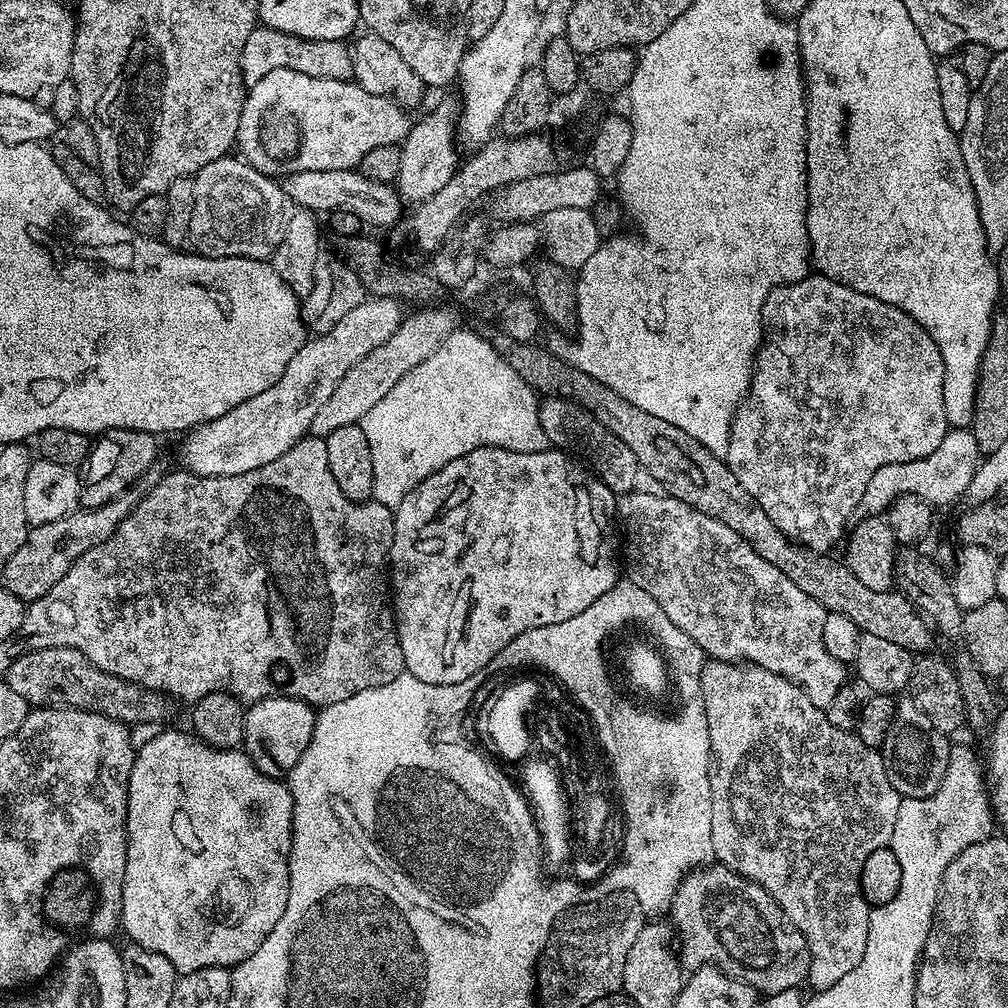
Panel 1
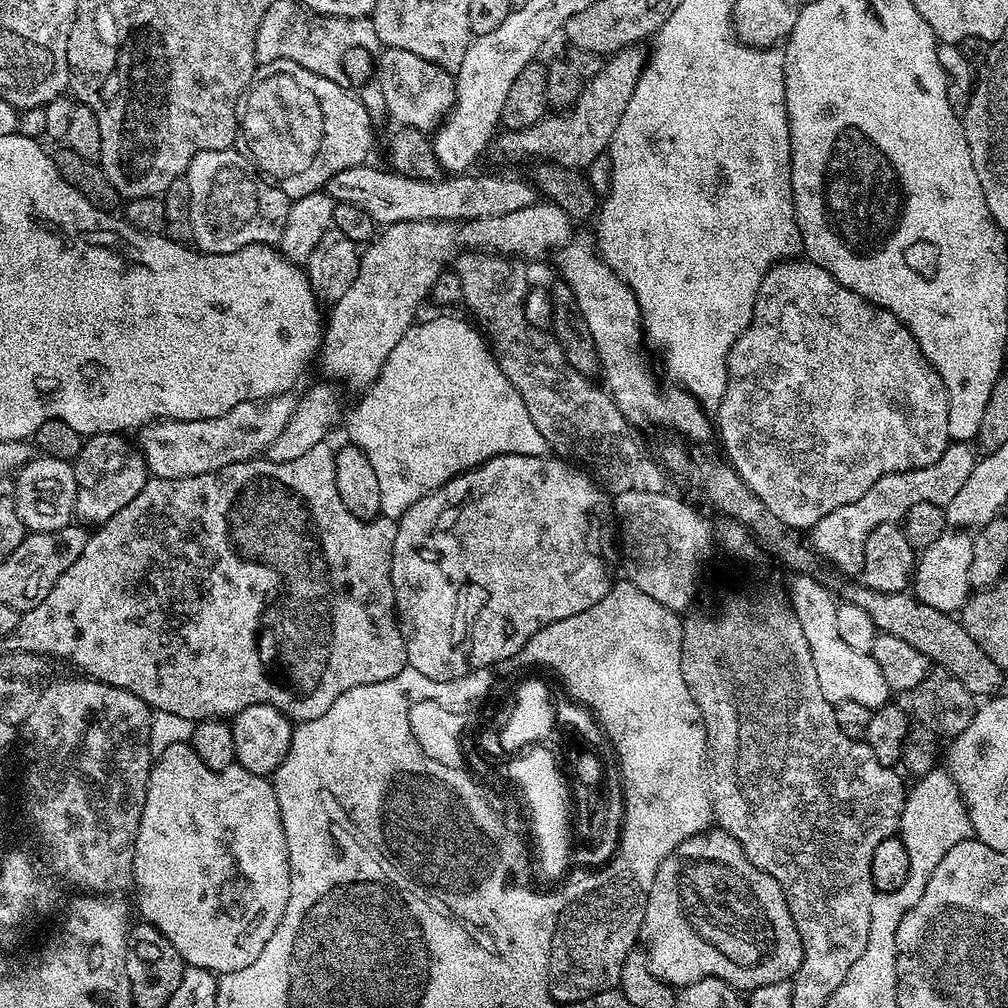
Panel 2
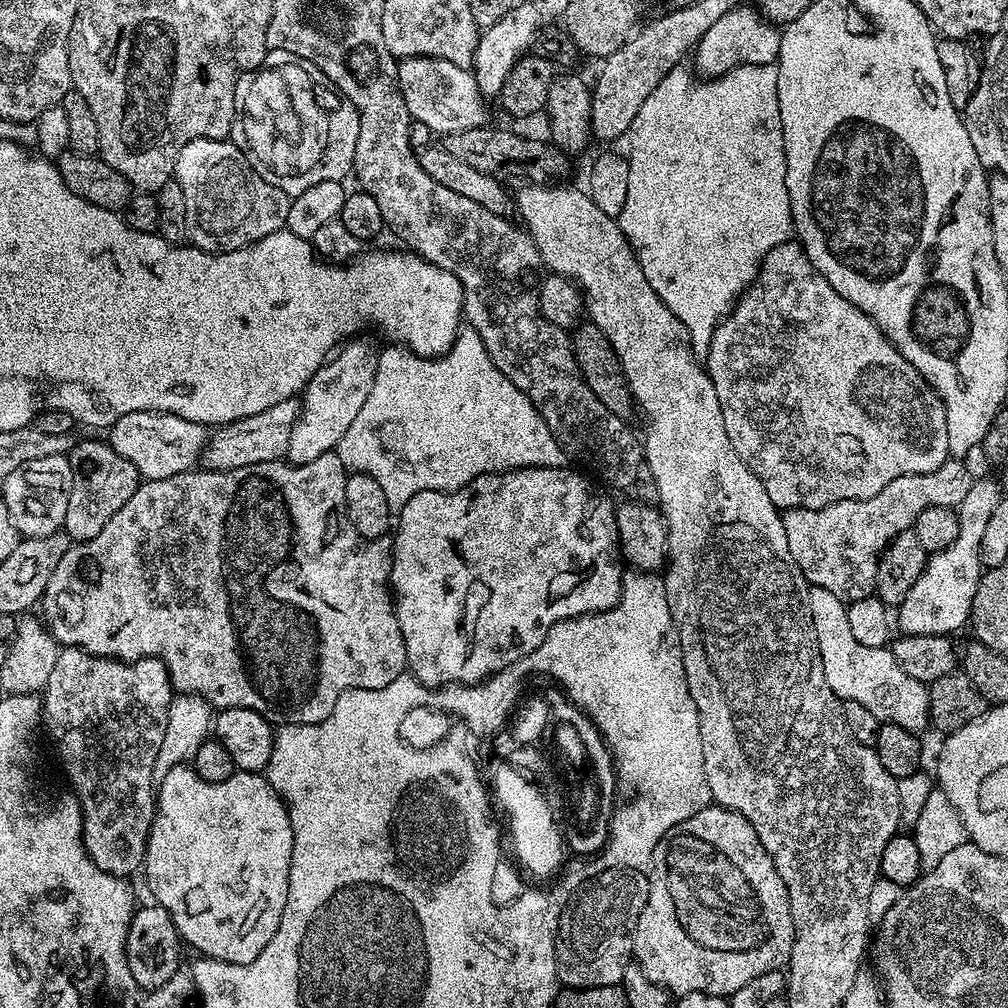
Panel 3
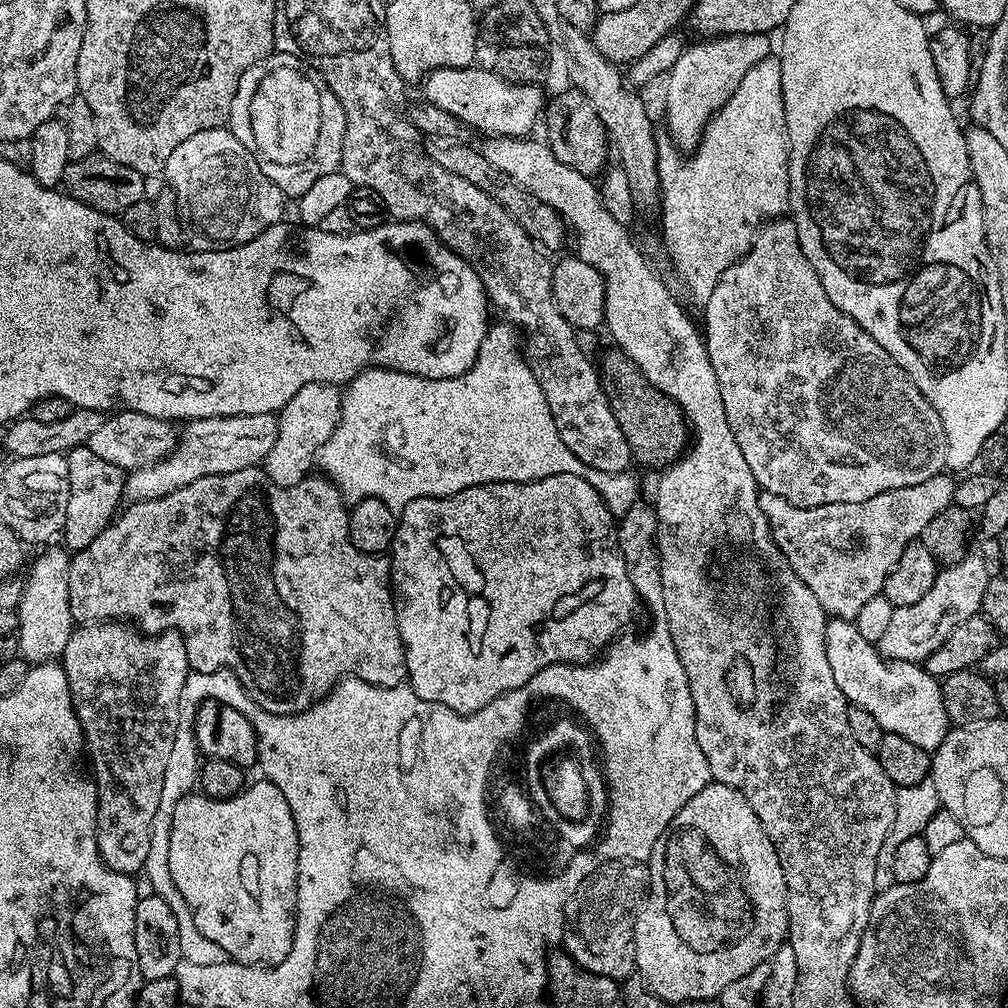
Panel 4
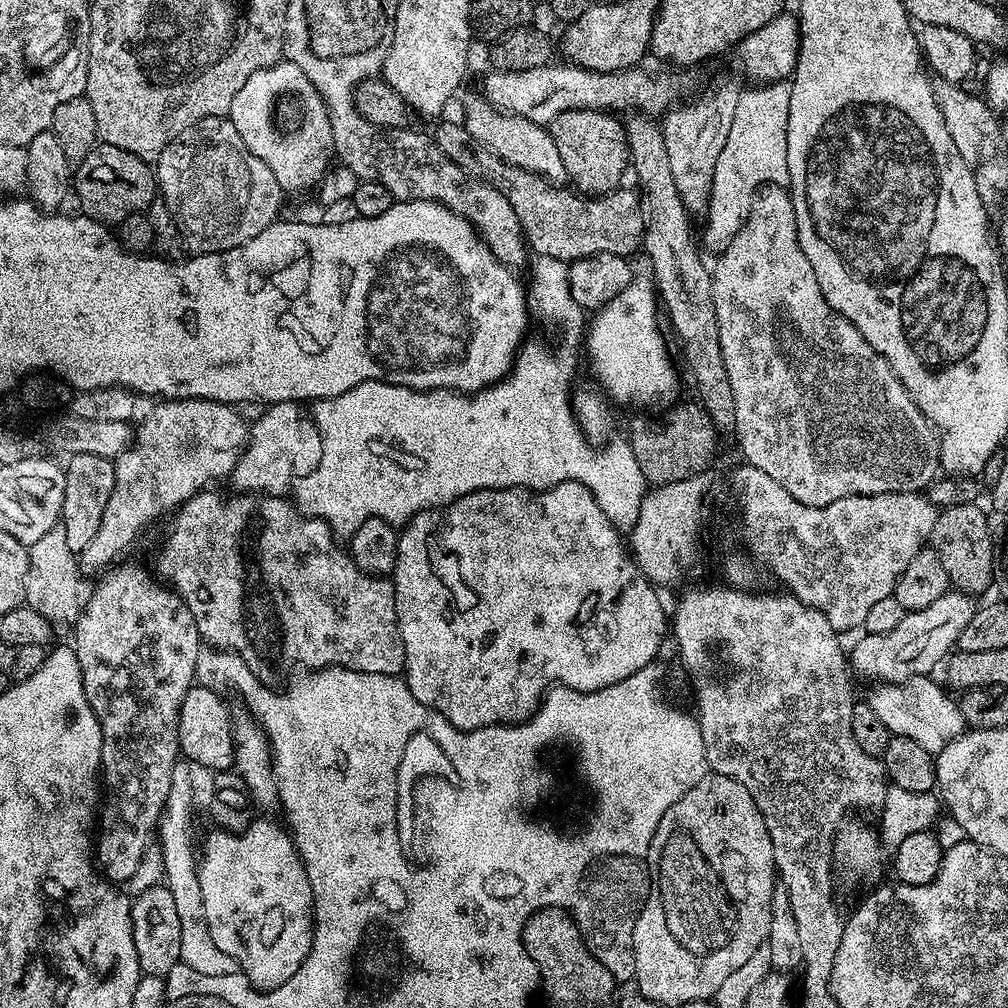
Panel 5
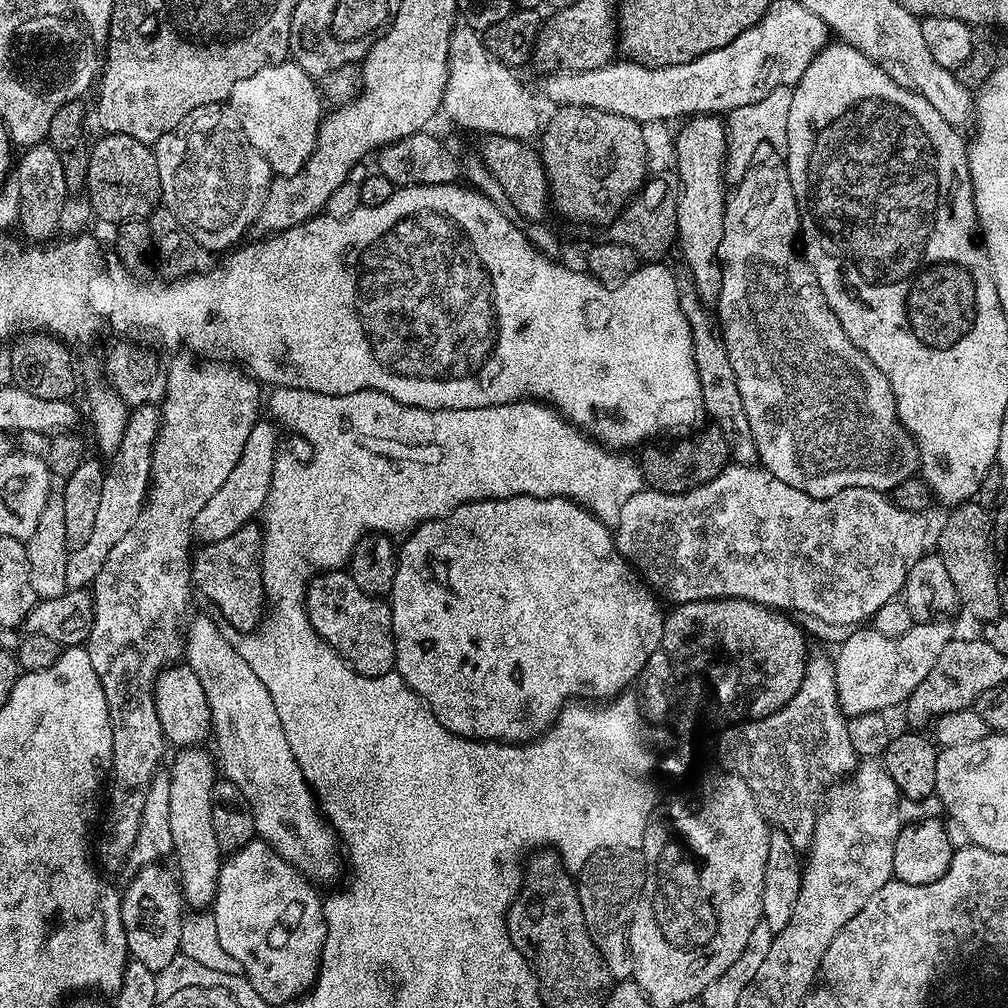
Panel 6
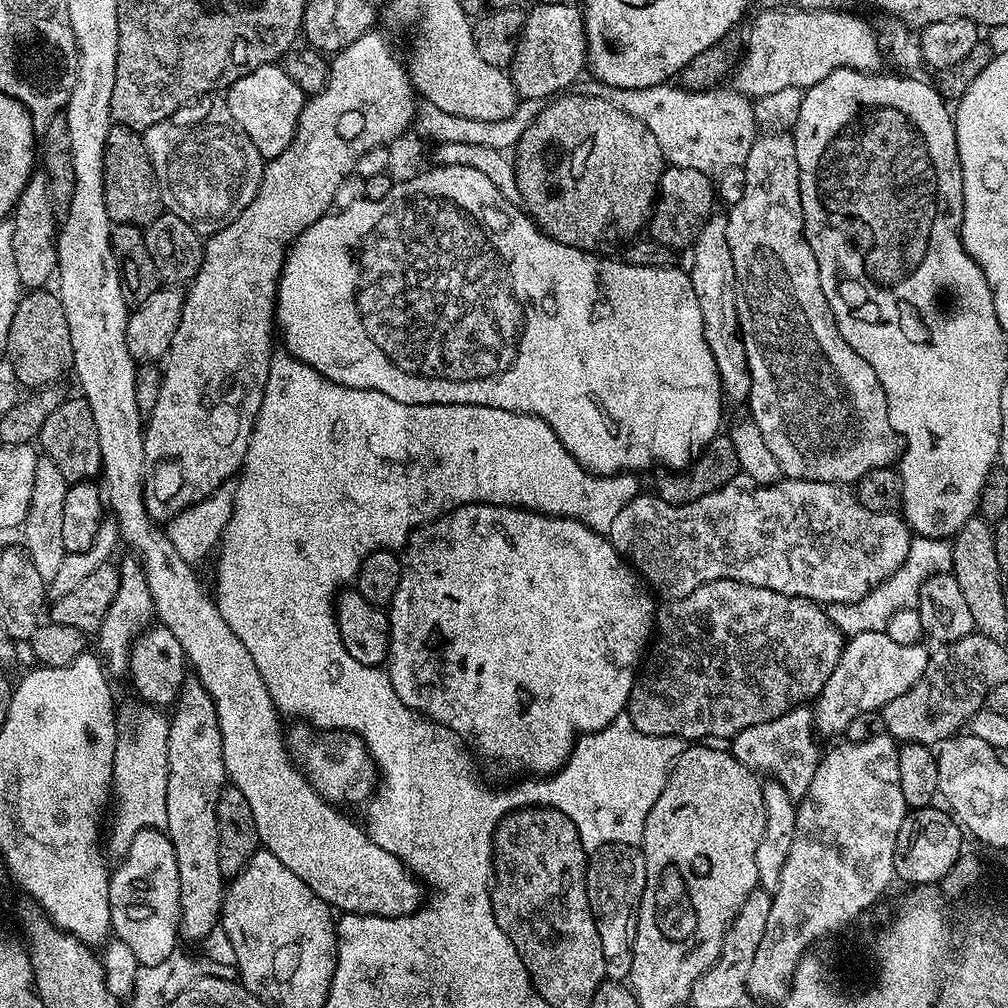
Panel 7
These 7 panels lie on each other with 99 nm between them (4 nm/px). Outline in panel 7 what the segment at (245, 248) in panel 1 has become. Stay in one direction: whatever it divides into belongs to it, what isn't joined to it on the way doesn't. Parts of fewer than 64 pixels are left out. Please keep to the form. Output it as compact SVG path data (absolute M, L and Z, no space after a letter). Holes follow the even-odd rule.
M223 95L197 96L170 118L143 129L142 135L160 184L161 205L178 214L201 237L230 226L254 202L266 161L258 154L258 146L246 138L246 130L234 122Z

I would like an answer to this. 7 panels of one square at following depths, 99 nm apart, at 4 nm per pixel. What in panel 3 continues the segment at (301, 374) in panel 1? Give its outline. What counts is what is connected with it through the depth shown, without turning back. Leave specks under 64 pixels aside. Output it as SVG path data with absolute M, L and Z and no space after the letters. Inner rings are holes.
M131 412L118 418L118 422L107 429L106 439L110 447L133 464L141 478L157 480L193 471L203 457L209 435L205 425L178 418L169 412Z

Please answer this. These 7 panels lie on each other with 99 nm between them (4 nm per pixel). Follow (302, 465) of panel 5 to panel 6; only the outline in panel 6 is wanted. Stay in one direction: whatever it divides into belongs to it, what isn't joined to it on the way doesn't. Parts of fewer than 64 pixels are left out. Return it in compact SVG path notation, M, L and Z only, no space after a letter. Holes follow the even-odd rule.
M258 422L254 430L250 430L250 438L246 438L246 446L242 458L238 458L238 466L234 466L234 470L230 470L230 478L226 478L226 482L218 486L218 494L214 494L210 502L206 502L202 510L198 510L198 518L194 518L192 523L191 535L196 540L200 539L201 545L222 542L222 538L230 538L230 534L237 532L255 517L252 516L255 512L257 515L263 509L270 490L272 471L278 459L276 447L280 444L279 434L281 435L275 423L267 423Z

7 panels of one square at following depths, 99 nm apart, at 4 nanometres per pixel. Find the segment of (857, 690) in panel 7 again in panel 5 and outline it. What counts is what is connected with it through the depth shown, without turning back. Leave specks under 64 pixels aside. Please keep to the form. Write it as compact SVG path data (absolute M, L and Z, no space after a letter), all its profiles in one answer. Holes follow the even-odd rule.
M949 590L938 602L930 602L926 610L905 612L902 622L890 634L861 635L861 640L850 648L851 671L857 677L865 676L882 684L900 684L912 676L927 676L940 659L943 661L957 647L959 635L970 622L973 611L973 597Z

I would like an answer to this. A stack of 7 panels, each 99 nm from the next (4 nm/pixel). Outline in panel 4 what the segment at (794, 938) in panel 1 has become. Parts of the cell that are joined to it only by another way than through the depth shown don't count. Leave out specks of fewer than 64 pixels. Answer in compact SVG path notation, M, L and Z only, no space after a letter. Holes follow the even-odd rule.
M710 782L702 790L698 790L698 794L694 794L694 798L690 798L690 802L686 802L686 806L678 810L678 814L674 814L670 826L666 826L658 842L654 842L652 856L646 863L650 887L644 907L641 908L634 926L636 972L643 978L648 989L658 994L658 998L665 1000L669 1006L676 1006L676 1004L684 1006L689 1000L715 1001L722 994L722 990L730 986L730 982L738 982L738 978L742 978L742 974L750 974L754 966L769 963L772 955L778 950L778 946L786 943L788 939L788 883L784 877L778 854L774 850L774 842L770 842L758 814L754 814L754 806L750 806L748 799L734 786Z

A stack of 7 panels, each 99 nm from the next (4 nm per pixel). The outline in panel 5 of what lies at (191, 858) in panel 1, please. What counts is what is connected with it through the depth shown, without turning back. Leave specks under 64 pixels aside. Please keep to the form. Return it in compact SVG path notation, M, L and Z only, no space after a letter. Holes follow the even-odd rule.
M256 818L243 831L212 830L204 840L204 853L201 851L198 856L197 876L202 890L202 910L205 911L214 945L223 954L234 958L244 973L244 979L261 992L282 986L282 982L290 982L312 949L314 921L310 878L306 878L295 839L289 829L280 824Z

